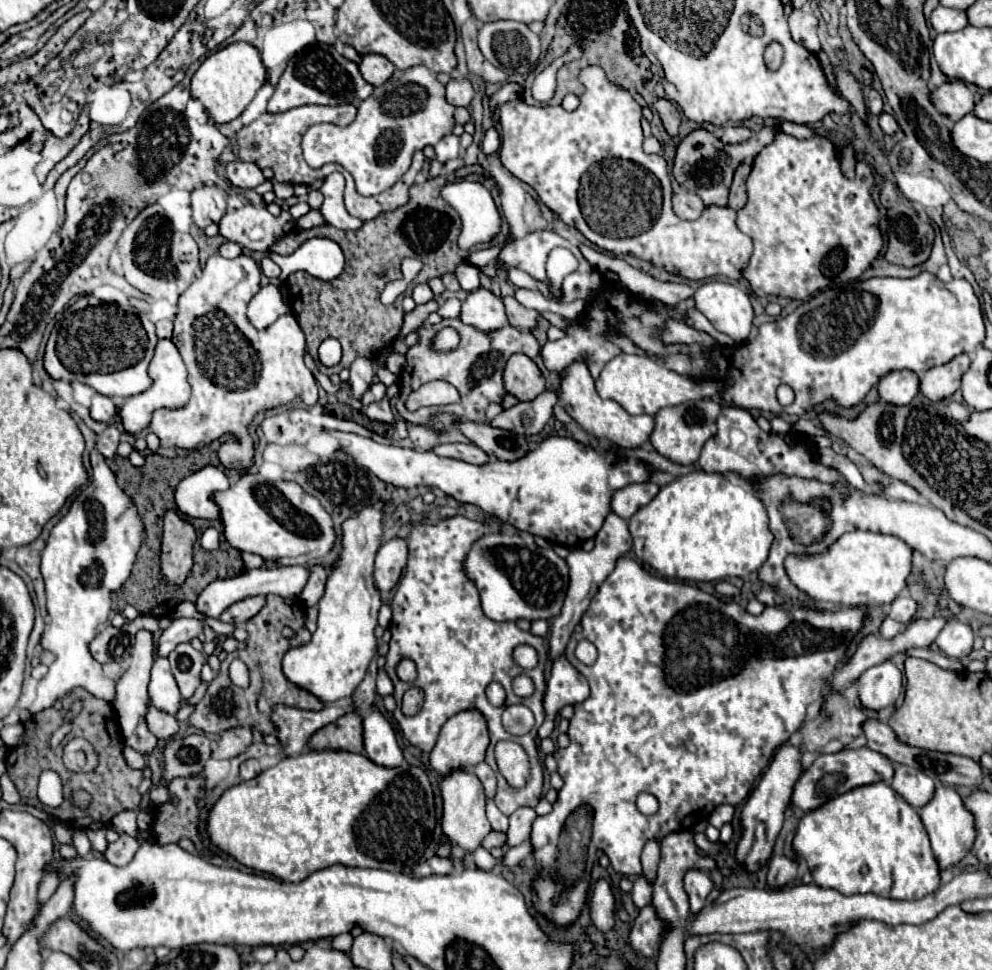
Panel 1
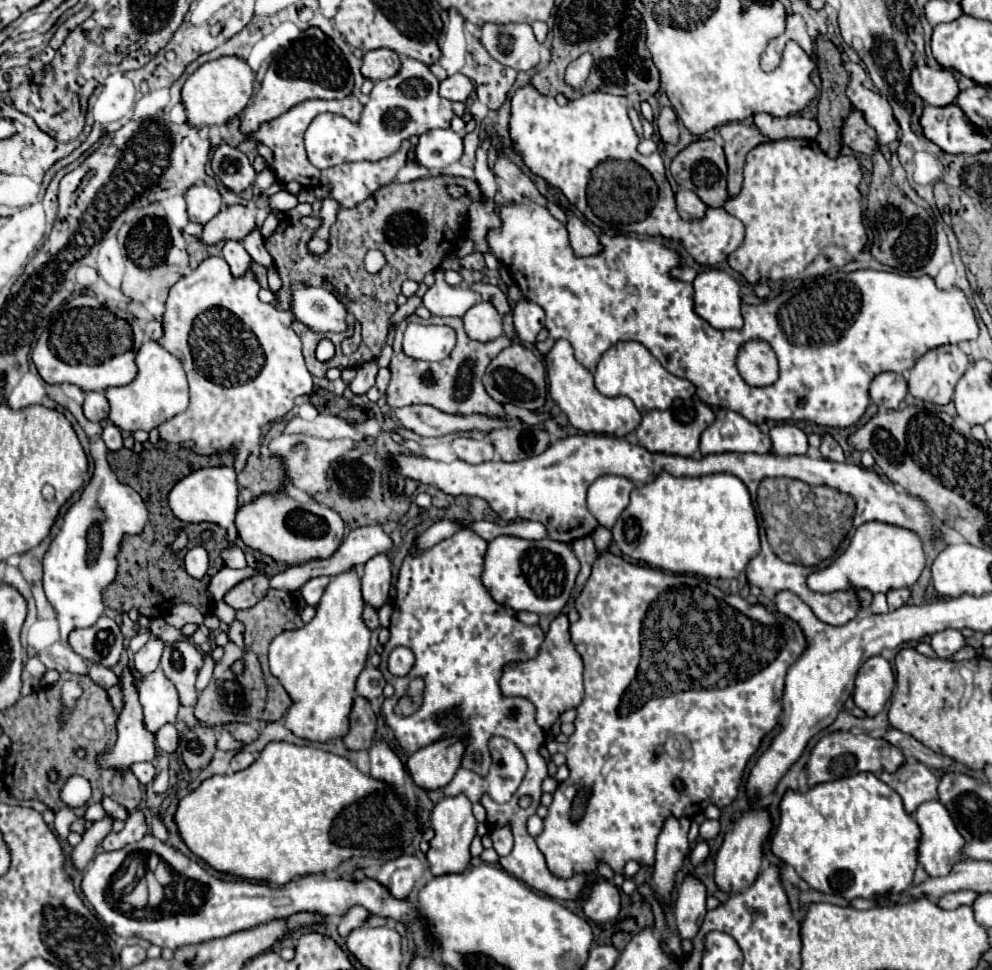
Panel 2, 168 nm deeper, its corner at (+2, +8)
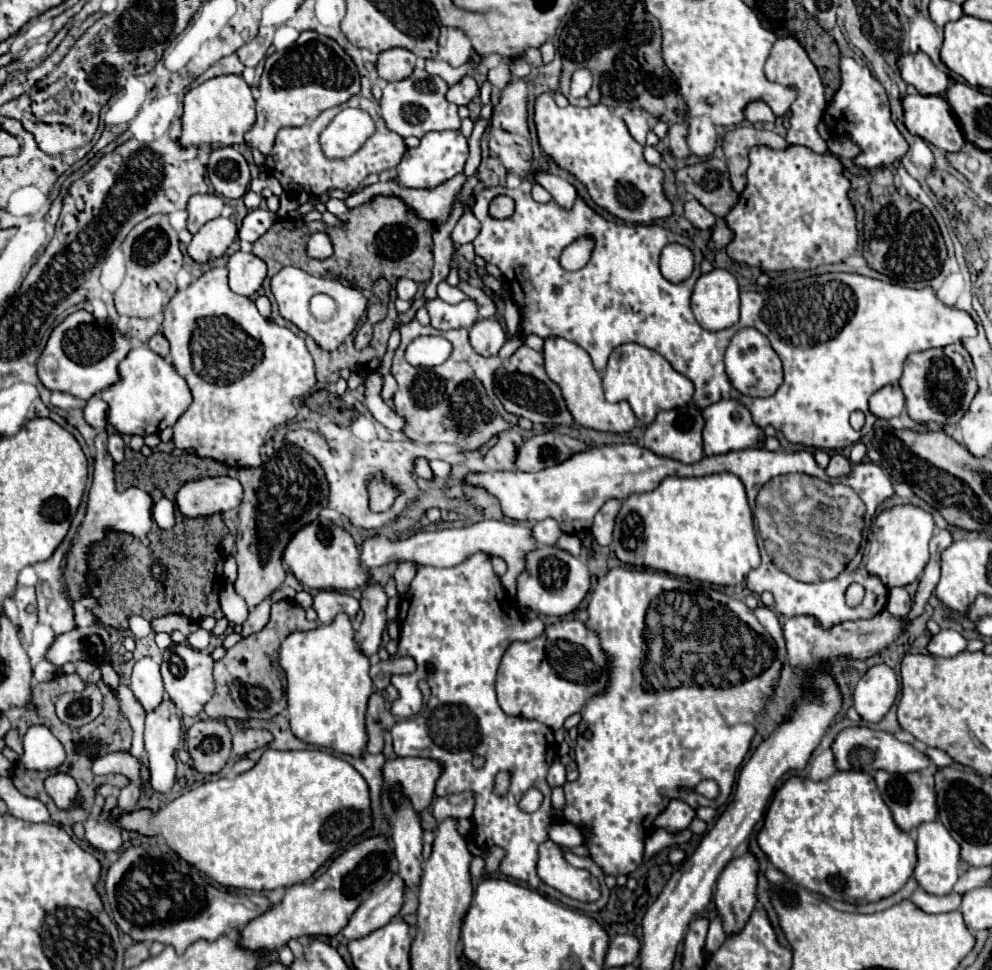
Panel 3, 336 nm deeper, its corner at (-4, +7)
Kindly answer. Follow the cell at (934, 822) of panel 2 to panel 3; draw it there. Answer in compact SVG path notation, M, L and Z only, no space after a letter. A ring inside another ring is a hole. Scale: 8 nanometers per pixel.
M936 820L920 824L916 830L916 848L918 848L918 864L914 868L914 878L918 886L936 896L946 896L952 892L952 886L958 880L958 862L960 862L960 846L950 836L950 832Z

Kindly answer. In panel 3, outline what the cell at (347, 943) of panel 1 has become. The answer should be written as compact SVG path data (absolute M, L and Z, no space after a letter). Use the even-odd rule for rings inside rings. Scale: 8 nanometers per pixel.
M394 874L390 882L380 886L360 904L360 908L352 914L342 934L348 940L364 938L370 932L388 924L392 918L396 918L402 904L404 904L404 882L398 878L398 874Z

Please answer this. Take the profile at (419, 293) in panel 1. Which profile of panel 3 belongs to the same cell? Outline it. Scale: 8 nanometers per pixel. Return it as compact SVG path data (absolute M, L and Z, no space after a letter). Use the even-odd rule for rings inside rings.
M400 278L398 284L396 284L396 292L398 292L398 298L410 302L414 298L414 294L416 294L416 282L412 282L408 278Z

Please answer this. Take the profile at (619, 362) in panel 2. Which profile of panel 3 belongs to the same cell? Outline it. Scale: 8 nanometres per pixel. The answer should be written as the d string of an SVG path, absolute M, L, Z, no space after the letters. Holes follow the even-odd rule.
M622 344L614 348L608 366L602 374L602 382L606 400L608 402L626 400L642 426L648 426L656 418L656 412L682 408L692 400L694 394L694 384L688 378L672 370L668 360L660 356L656 350L650 350L640 344Z

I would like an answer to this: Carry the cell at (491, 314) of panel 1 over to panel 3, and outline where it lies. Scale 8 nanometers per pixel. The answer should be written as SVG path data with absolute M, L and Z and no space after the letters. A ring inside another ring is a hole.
M494 318L480 320L470 328L470 344L480 356L496 356L504 342L506 334Z

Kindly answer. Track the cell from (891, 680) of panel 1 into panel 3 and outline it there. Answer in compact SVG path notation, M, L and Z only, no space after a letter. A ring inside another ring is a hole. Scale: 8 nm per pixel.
M886 664L872 666L854 688L854 708L864 722L880 722L898 694L898 680Z

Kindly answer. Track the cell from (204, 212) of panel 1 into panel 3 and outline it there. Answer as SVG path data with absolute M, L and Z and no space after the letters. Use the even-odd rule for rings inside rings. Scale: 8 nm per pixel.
M196 194L188 200L188 230L196 234L206 222L222 214L224 200L216 194Z

